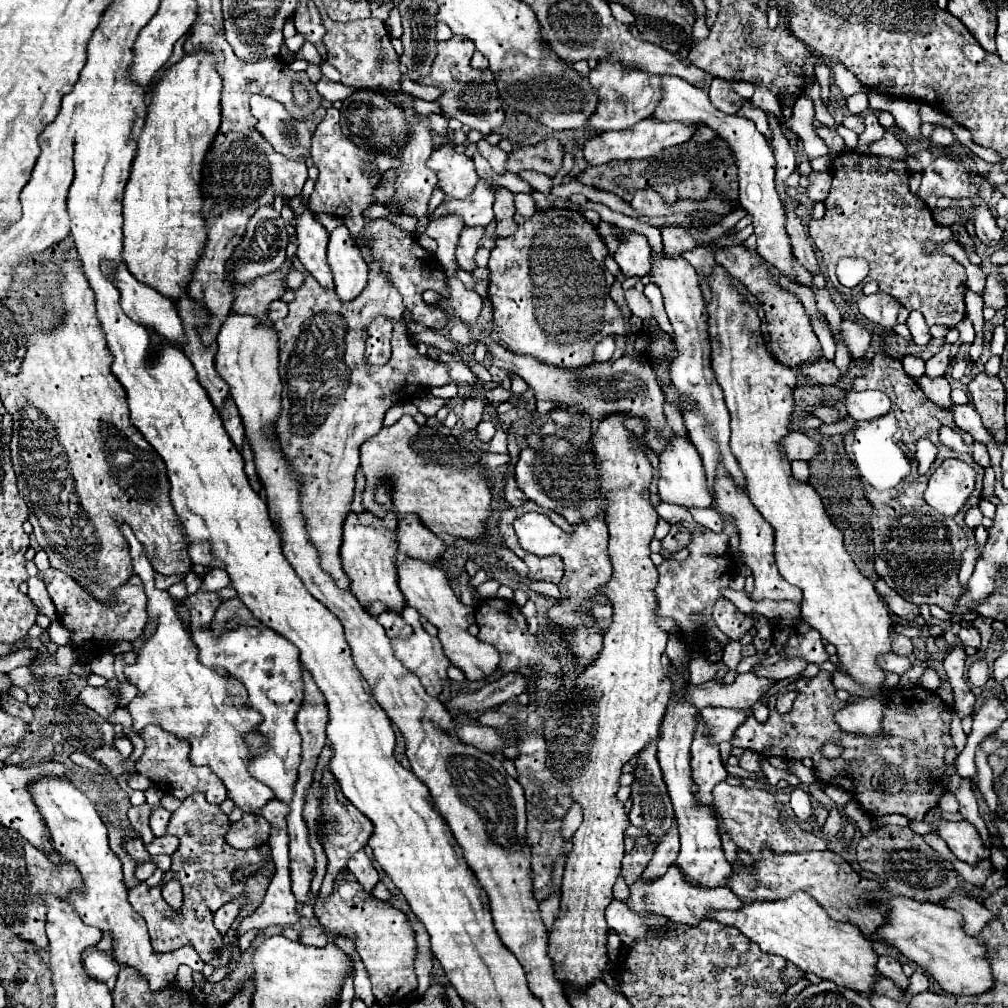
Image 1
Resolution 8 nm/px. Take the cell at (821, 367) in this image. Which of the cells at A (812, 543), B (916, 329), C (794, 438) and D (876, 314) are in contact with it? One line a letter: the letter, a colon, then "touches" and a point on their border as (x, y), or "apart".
A: touches (796, 373)
B: apart
C: apart
D: apart

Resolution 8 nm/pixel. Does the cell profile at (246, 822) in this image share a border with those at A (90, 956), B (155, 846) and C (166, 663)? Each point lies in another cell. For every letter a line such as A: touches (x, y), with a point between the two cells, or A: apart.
A: apart
B: apart
C: touches (252, 814)

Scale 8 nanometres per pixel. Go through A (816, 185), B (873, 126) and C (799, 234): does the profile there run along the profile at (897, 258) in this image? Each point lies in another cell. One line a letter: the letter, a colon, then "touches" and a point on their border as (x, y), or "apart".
A: touches (831, 185)
B: touches (861, 152)
C: touches (811, 239)

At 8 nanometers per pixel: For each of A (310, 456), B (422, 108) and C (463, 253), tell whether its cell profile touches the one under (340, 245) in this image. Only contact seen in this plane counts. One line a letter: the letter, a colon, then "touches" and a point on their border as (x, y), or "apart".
A: touches (355, 296)
B: apart
C: apart

